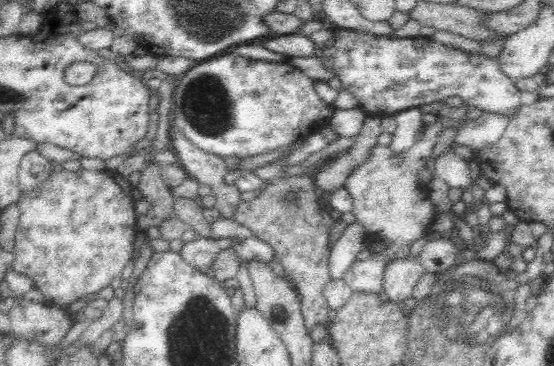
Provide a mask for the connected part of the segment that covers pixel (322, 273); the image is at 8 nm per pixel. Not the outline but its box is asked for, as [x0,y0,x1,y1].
[234,157,332,333]

